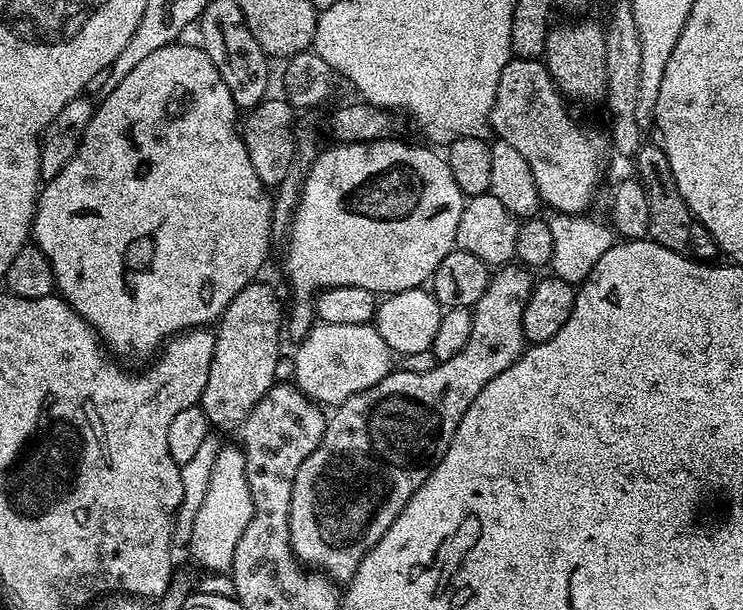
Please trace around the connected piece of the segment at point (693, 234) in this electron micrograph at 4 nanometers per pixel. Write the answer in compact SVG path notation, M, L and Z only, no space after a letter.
M641 143L640 149L636 151L634 157L636 163L635 179L639 180L642 187L646 190L646 206L650 206L650 226L648 236L656 244L666 246L666 250L674 250L674 254L682 254L689 260L701 262L715 261L718 256L718 249L714 238L702 226L702 222L686 206L686 198L678 190L674 182L674 174L670 170L670 162L666 158L664 149L659 143Z

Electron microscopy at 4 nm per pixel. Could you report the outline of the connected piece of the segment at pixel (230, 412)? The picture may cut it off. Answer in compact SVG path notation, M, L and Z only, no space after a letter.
M253 282L247 284L220 315L214 328L214 358L210 362L210 374L199 402L213 429L223 424L239 425L277 383L276 355L280 352L280 332L282 336L280 308L282 302L269 284Z

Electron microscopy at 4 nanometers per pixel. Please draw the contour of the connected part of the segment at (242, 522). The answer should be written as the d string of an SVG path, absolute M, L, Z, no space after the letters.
M236 446L221 447L218 458L214 458L210 486L206 486L206 498L202 498L202 506L198 506L186 551L202 567L209 568L212 572L227 573L234 562L234 550L238 547L238 540L245 533L246 526L250 526L253 515L254 502L250 496L250 482L246 480L244 453Z

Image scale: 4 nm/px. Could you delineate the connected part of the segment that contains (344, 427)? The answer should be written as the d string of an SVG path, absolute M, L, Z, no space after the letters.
M500 266L491 273L486 294L473 304L470 338L454 358L441 360L429 372L393 370L382 382L335 405L336 412L327 417L322 442L298 466L290 494L290 547L301 564L319 570L333 582L347 582L358 570L362 558L390 530L394 518L402 514L406 502L430 478L440 459L446 454L458 422L466 410L482 394L491 380L498 378L514 361L520 359L525 347L522 316L532 293L534 276L523 266Z

